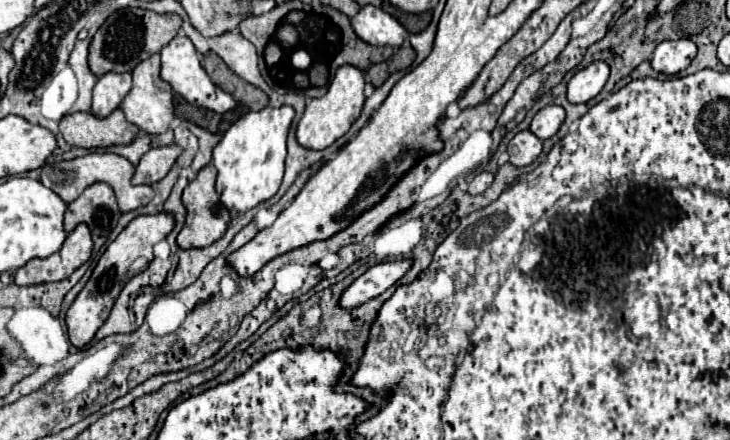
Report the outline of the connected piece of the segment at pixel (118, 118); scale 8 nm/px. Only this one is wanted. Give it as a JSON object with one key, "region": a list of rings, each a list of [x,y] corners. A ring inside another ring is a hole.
{"region":[[[116,109],[112,115],[100,119],[94,117],[92,113],[72,113],[66,115],[60,121],[60,133],[64,137],[64,141],[72,147],[84,147],[84,149],[106,149],[112,145],[128,145],[138,137],[138,127],[128,123],[124,113],[120,109]]]}

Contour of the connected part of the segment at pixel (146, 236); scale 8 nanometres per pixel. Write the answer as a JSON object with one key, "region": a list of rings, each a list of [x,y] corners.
{"region":[[[168,213],[140,215],[106,247],[106,251],[102,253],[98,265],[94,267],[88,283],[78,293],[78,297],[74,299],[74,303],[70,305],[70,309],[66,313],[68,339],[76,349],[82,349],[84,345],[88,345],[92,341],[96,331],[108,319],[112,305],[114,305],[116,297],[120,295],[122,287],[132,279],[132,273],[138,275],[140,271],[144,271],[148,267],[148,263],[154,259],[154,253],[152,253],[154,245],[158,241],[162,241],[170,233],[172,227],[174,227],[174,219]]]}

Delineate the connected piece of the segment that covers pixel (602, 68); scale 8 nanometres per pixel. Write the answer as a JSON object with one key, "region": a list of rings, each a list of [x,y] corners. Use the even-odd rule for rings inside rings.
{"region":[[[594,61],[582,71],[578,71],[568,83],[568,101],[570,103],[586,103],[596,97],[604,83],[608,81],[610,67],[604,61]]]}

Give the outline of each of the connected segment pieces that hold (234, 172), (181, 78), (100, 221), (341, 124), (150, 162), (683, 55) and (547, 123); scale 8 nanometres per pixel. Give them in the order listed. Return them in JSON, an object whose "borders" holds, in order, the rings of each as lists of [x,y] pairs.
{"borders":[[[[264,107],[260,111],[250,111],[240,117],[224,133],[220,143],[212,149],[212,165],[218,171],[216,191],[220,203],[232,213],[244,213],[262,201],[276,195],[284,177],[286,159],[286,135],[294,117],[294,109],[284,107]]],[[[176,35],[162,51],[160,51],[160,57],[162,57],[162,71],[160,71],[160,77],[170,83],[172,91],[182,95],[190,105],[196,105],[200,109],[210,109],[210,111],[216,111],[216,113],[226,113],[230,109],[236,107],[236,101],[234,97],[230,97],[230,93],[218,89],[210,77],[206,75],[206,71],[202,69],[200,65],[200,57],[198,57],[198,51],[194,49],[192,41],[186,37],[186,35]]],[[[94,183],[82,195],[68,203],[64,215],[64,229],[70,233],[78,223],[86,223],[94,237],[108,235],[120,219],[120,209],[114,191],[106,183]]],[[[342,65],[336,75],[330,81],[328,93],[316,99],[310,99],[306,105],[306,111],[296,127],[298,143],[306,149],[326,149],[336,139],[340,139],[350,125],[358,119],[364,105],[364,75],[360,69],[354,69],[352,65]]],[[[168,145],[168,147],[156,147],[150,149],[138,163],[136,173],[132,177],[132,183],[140,185],[152,185],[158,183],[160,179],[166,177],[166,173],[170,171],[170,167],[176,163],[178,155],[182,153],[182,149],[178,145]]],[[[688,39],[688,41],[662,41],[652,57],[652,67],[658,73],[666,75],[676,75],[684,71],[692,59],[696,57],[698,47]]],[[[548,105],[534,115],[530,131],[540,139],[548,139],[560,129],[560,125],[564,123],[564,117],[566,115],[560,105]]]]}

